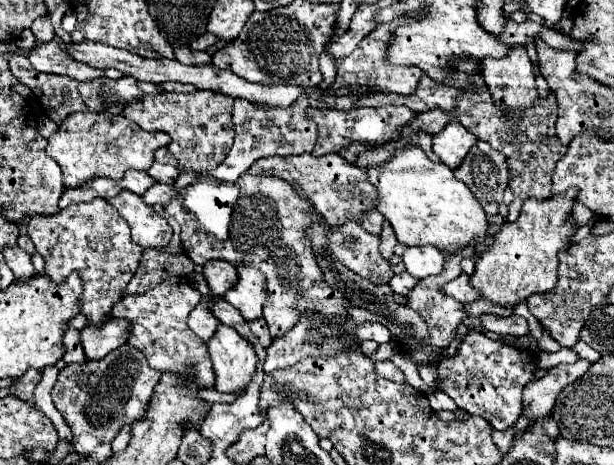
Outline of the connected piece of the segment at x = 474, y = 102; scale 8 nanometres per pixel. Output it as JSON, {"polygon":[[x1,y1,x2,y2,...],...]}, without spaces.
{"polygon":[[474,74,468,78,474,84,474,90,464,90,464,88,456,88,456,86,446,86,442,82,436,82,428,76,422,76,418,82,418,88,414,94,402,96,402,94,392,94,392,92,382,92,382,94,364,94,356,100,356,108,362,106,390,106,390,104,398,104,398,106,406,106,410,108,414,114,420,112,428,112,428,110,442,110,446,114,452,114,458,118,458,122,470,130,478,140,488,142,492,148,500,150,506,158,508,158,508,166,512,172,512,182,510,188,514,192,514,200,510,204,510,212,506,216,508,222,514,222,520,214,520,206,524,200,534,198,534,200,546,200,550,196,550,188,552,188,552,174,556,168,556,162,566,154,566,146,560,144,560,140,556,138,556,98,554,92,548,94,548,98,538,98,534,102,532,108,528,110,512,110,512,112,504,112,490,96,490,90,484,84,484,78,480,74]]}

